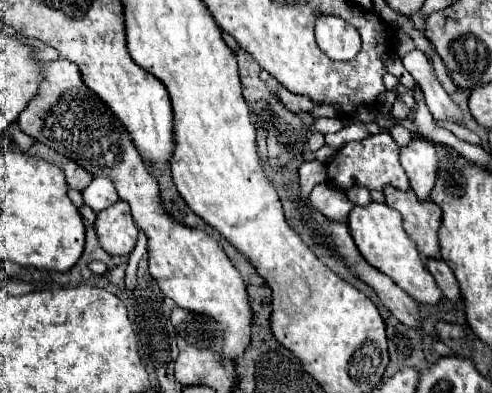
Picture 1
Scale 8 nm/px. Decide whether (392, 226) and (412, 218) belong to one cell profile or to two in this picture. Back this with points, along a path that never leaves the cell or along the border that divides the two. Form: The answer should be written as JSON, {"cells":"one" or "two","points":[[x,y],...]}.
{"cells":"two","points":[[385,203],[387,203],[389,208],[397,210],[402,216],[405,232],[417,243],[420,255],[425,260]]}

